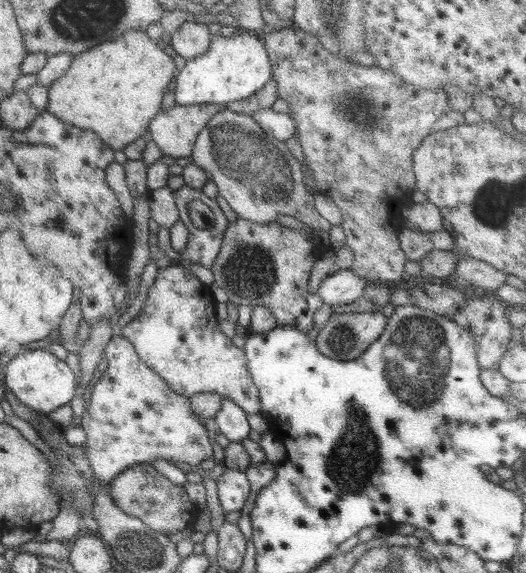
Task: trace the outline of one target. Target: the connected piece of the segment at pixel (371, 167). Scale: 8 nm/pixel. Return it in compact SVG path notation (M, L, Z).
M291 24L280 31L268 33L263 45L272 64L277 96L287 101L290 107L317 193L330 199L342 212L340 227L345 231L345 249L354 254L350 269L370 285L401 279L407 258L400 247L394 223L396 217L400 221L398 212L406 206L406 201L417 187L413 170L415 149L431 133L465 125L464 115L449 106L444 88L424 89L406 83L399 75L378 65L364 67L339 59L324 49L316 35L305 33Z

